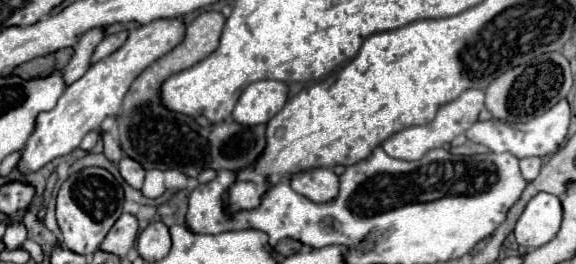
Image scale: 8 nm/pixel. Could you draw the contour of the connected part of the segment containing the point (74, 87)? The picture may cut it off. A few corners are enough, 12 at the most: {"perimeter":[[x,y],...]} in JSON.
{"perimeter":[[181,20],[131,30],[35,118],[17,170],[73,152],[131,82],[181,42]]}

